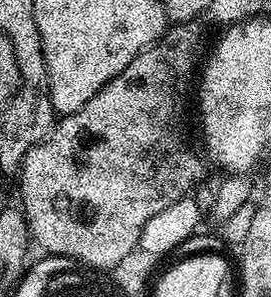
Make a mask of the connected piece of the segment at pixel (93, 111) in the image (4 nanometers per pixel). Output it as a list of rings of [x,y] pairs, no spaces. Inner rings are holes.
[[[194,21],[170,26],[162,38],[140,51],[135,57],[135,61],[131,61],[131,65],[127,65],[127,69],[123,69],[123,73],[119,73],[107,85],[103,85],[103,89],[99,89],[99,93],[95,93],[95,97],[91,97],[91,101],[87,101],[87,105],[83,105],[83,109],[70,115],[60,116],[54,122],[52,131],[45,138],[38,139],[32,149],[25,154],[19,172],[19,180],[21,179],[19,207],[25,213],[32,242],[36,246],[38,243],[43,249],[42,252],[62,255],[78,264],[86,263],[89,267],[112,269],[117,266],[119,261],[123,261],[123,257],[139,247],[143,225],[147,225],[147,221],[151,221],[151,217],[155,217],[155,213],[160,213],[163,209],[167,209],[167,205],[183,199],[186,187],[200,184],[206,178],[204,177],[205,167],[207,168],[206,160],[200,154],[197,156],[195,152],[189,151],[188,145],[185,144],[185,135],[181,132],[181,122],[185,119],[185,106],[188,103],[190,106],[191,88],[194,86],[195,72],[198,70],[199,60],[202,58],[201,25],[200,22]]]

